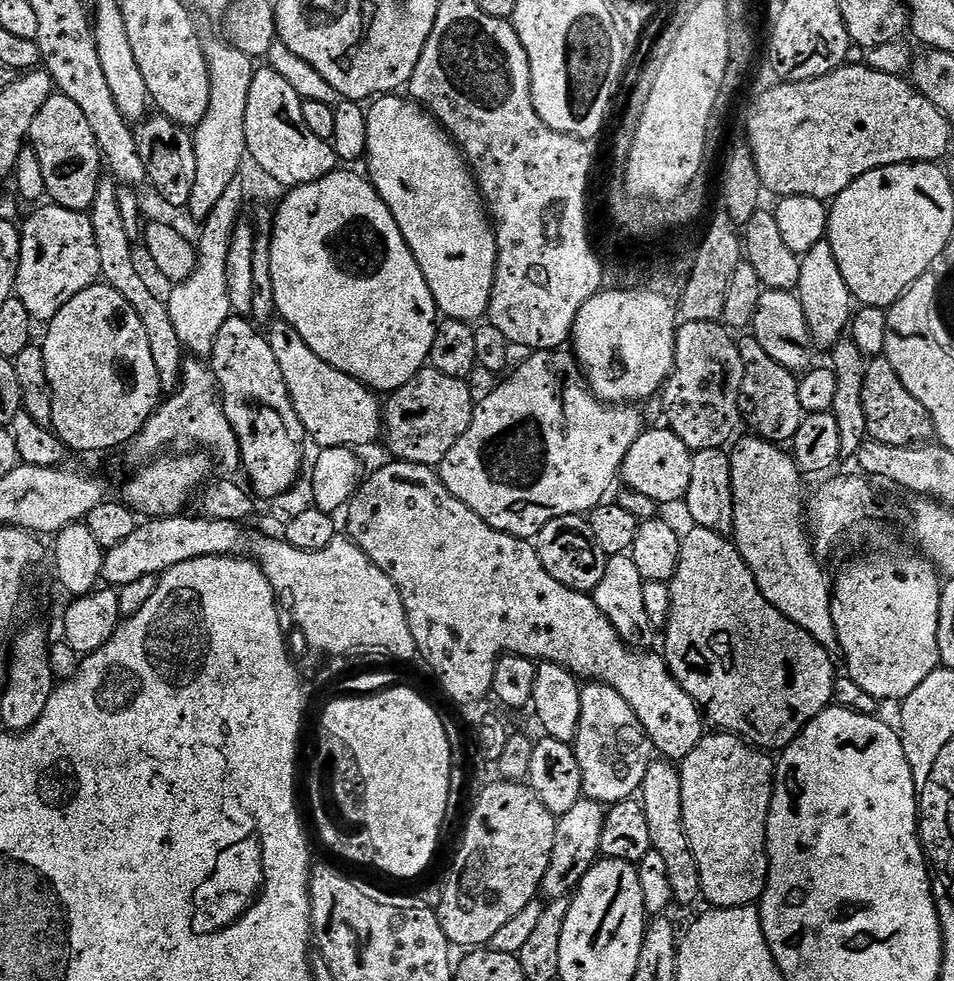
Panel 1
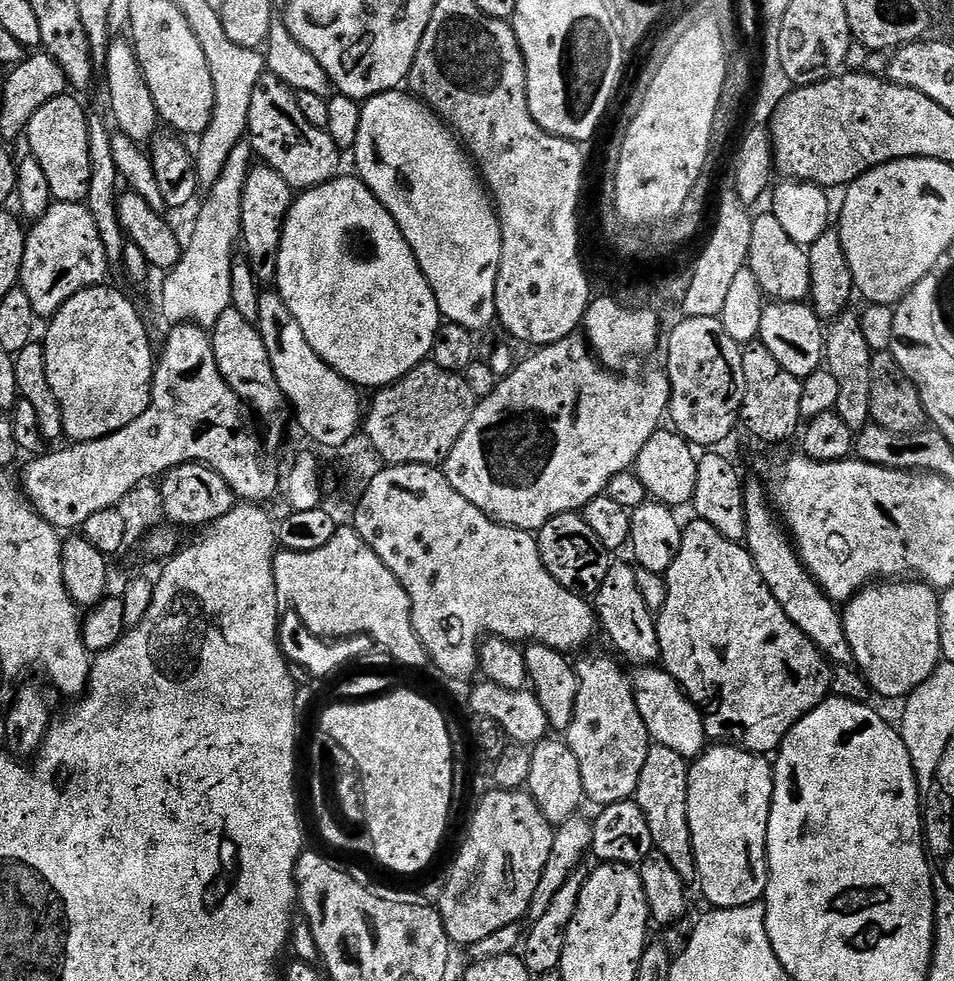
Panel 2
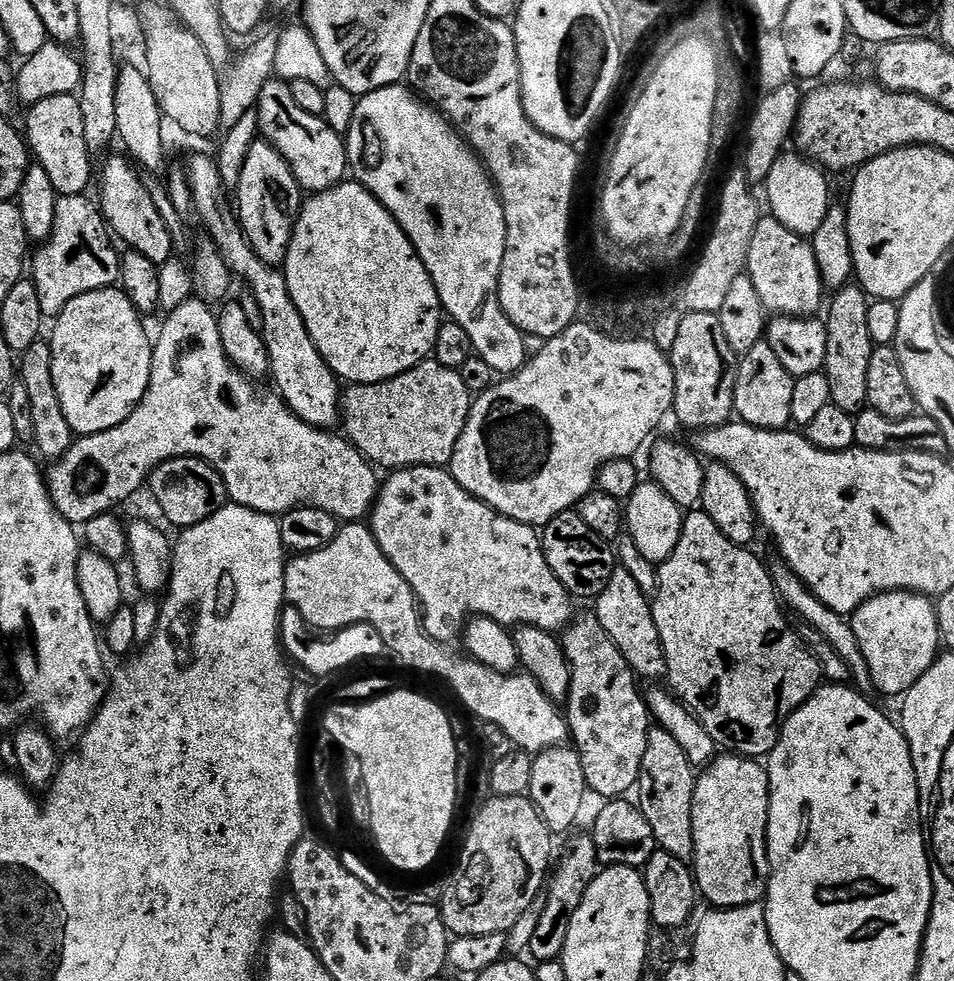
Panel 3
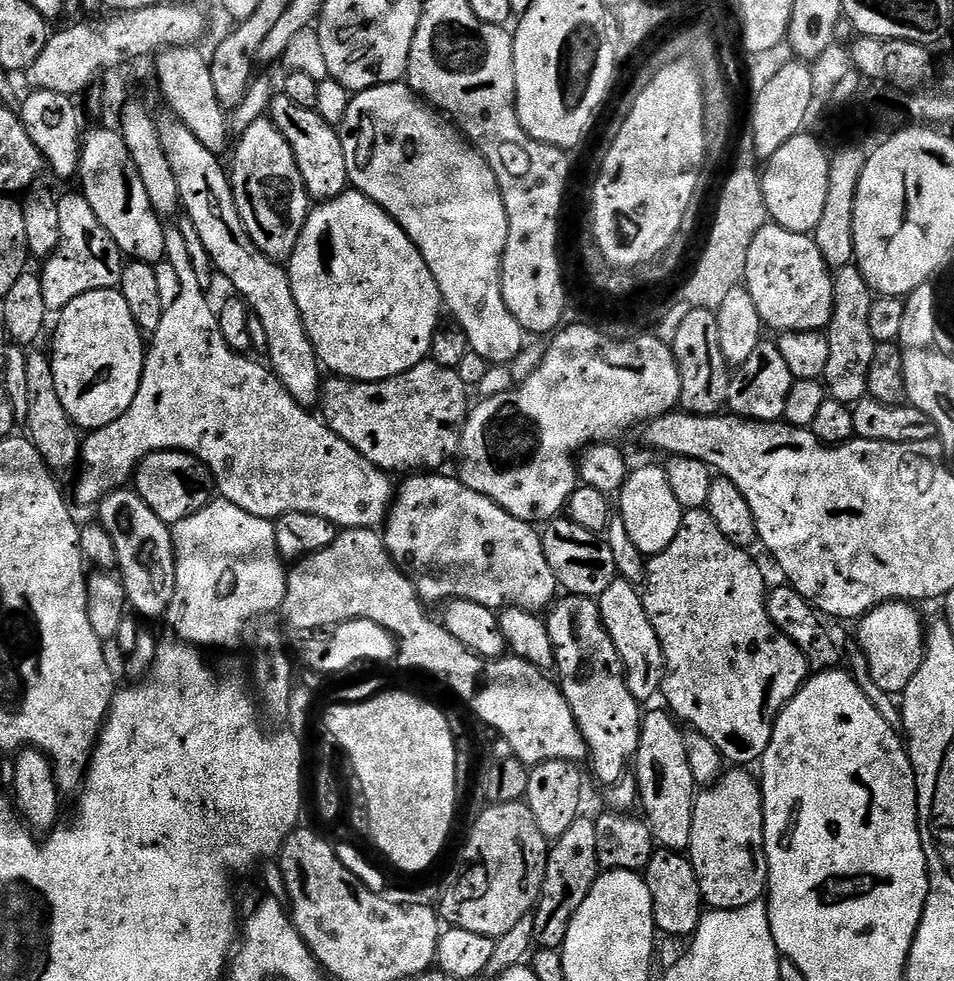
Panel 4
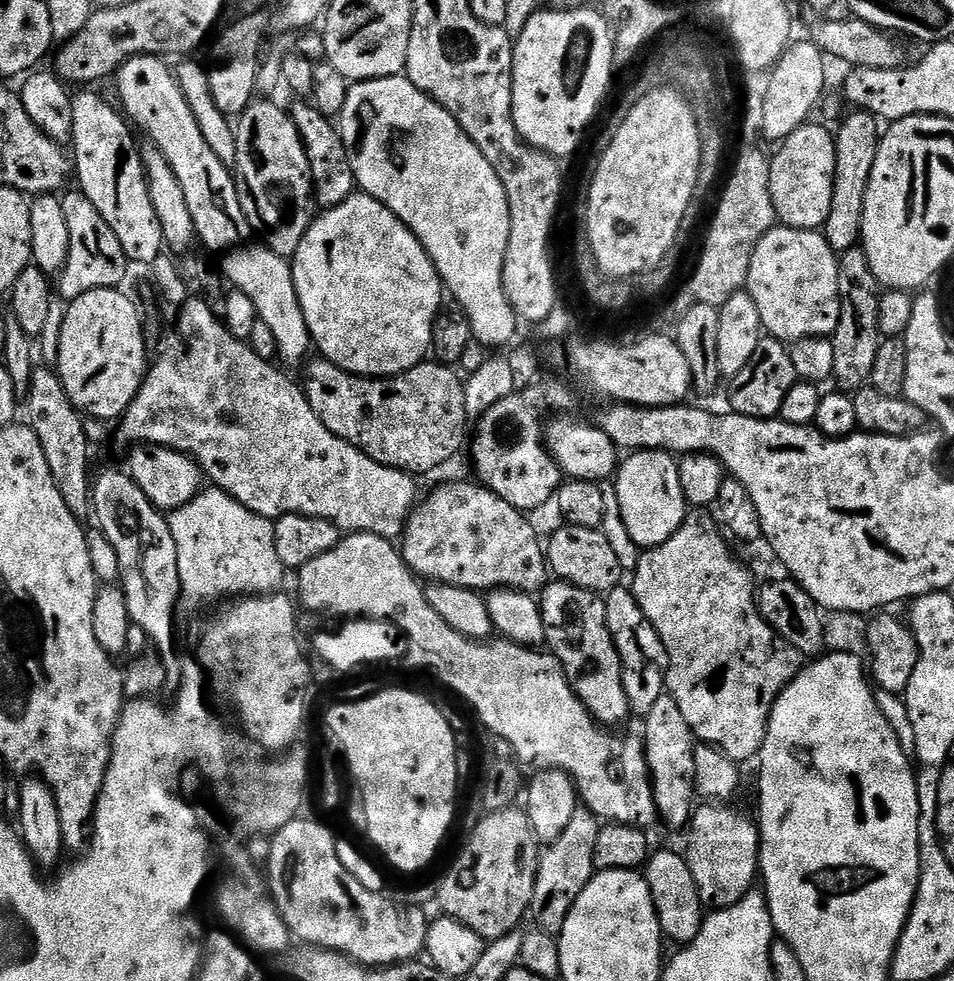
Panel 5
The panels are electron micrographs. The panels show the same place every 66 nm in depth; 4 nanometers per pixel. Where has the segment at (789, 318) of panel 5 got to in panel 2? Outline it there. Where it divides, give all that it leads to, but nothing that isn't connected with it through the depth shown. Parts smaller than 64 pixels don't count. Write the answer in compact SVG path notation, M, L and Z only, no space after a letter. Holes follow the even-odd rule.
M770 214L757 215L752 221L747 267L754 270L754 278L758 278L758 286L762 286L765 297L785 304L798 304L809 299L812 287L810 262L805 245L789 238L786 230L782 230L778 223L778 218Z

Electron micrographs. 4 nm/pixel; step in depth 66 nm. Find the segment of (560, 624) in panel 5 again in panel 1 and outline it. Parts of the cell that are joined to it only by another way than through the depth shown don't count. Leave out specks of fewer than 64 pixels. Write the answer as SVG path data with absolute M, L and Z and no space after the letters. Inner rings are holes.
M588 682L580 689L582 714L574 747L582 774L582 793L587 799L605 806L631 800L639 793L654 759L652 739L646 734L638 714L608 684Z

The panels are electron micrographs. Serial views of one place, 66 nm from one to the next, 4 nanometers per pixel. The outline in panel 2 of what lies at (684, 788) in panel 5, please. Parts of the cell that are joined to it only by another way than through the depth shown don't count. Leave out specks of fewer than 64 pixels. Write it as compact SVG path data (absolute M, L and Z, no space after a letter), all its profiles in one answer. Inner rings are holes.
M652 744L648 749L646 766L642 766L642 778L638 778L638 790L634 797L642 814L646 814L646 823L650 825L650 838L653 849L666 854L666 859L674 865L674 870L685 882L697 879L696 859L694 858L694 846L690 838L690 818L688 817L688 770L689 761L682 758L682 754L674 754L674 750L661 744Z

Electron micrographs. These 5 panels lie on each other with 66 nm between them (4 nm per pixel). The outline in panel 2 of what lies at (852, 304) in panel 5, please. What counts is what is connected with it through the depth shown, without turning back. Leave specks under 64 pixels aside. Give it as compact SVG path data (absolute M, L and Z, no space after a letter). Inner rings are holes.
M845 310L831 321L826 328L824 346L826 371L838 378L838 402L834 411L840 415L842 422L852 428L853 433L867 428L872 415L870 414L870 370L874 353L866 346L866 338L862 335L862 322L859 315L852 310Z

